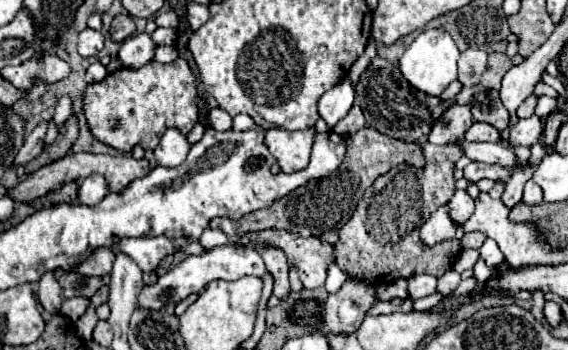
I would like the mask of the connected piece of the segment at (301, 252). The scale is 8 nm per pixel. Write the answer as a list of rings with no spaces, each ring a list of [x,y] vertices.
[[[284,229],[260,231],[252,245],[256,251],[262,251],[264,247],[282,249],[286,253],[288,265],[298,269],[300,281],[306,289],[324,285],[328,265],[334,261],[332,245],[322,243],[318,237],[294,237],[294,233],[286,233]]]

